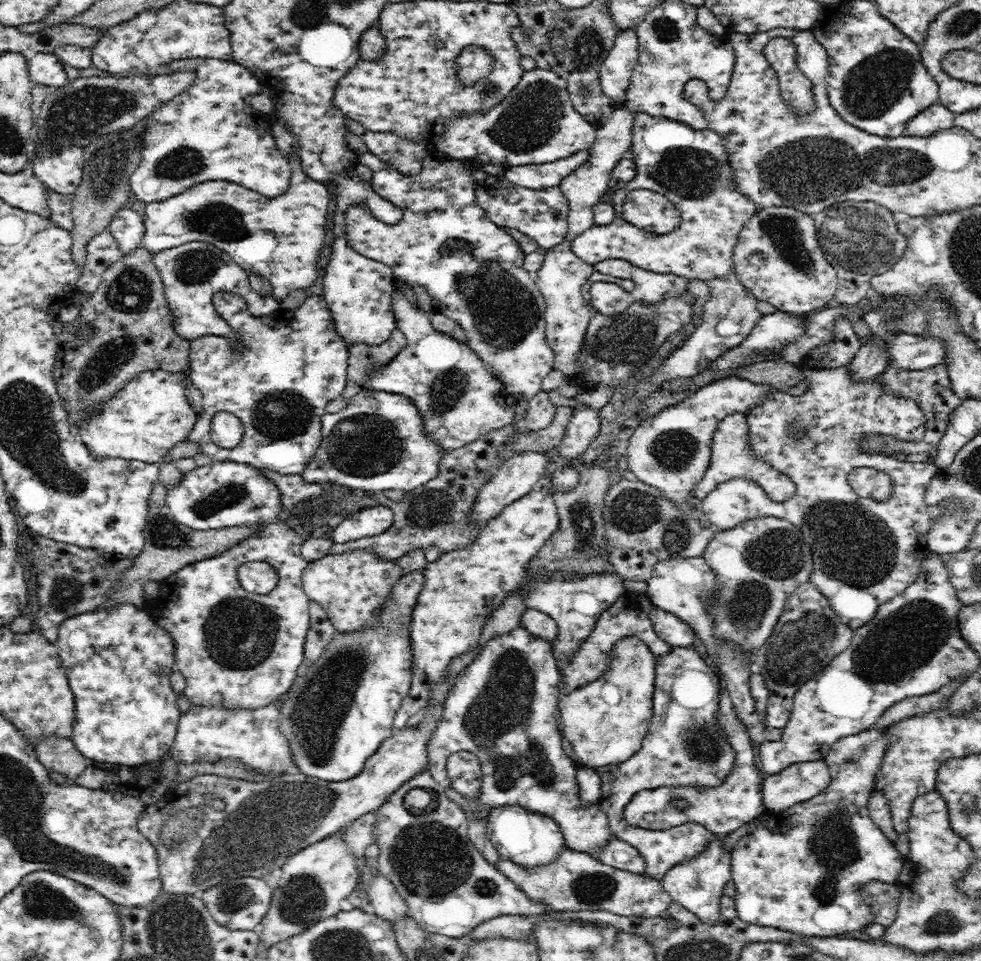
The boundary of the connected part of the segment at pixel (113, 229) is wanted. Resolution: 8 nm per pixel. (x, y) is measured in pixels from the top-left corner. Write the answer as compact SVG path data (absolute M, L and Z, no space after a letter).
M122 207L110 221L108 230L118 241L122 254L131 253L141 247L145 234L144 219L133 209Z

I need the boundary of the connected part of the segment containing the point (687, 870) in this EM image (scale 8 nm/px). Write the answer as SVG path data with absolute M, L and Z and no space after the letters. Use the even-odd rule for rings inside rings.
M714 835L710 846L687 861L675 864L661 878L663 887L672 897L673 902L677 902L682 906L691 910L698 918L706 924L716 924L720 918L720 898L724 894L724 886L732 879L732 854L733 848L726 850L723 848L722 841L718 835Z

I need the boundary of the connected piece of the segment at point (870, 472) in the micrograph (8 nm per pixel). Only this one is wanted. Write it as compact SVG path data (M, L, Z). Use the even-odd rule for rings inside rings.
M869 467L854 468L848 474L848 483L858 497L871 498L882 502L890 498L893 484L887 472L878 471Z

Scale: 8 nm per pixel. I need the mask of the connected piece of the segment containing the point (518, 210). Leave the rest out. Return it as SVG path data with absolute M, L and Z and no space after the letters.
M474 165L473 170L480 170L488 175L487 179L477 182L475 195L480 207L498 227L522 232L545 250L566 239L569 200L559 186L532 190L515 185L505 177L506 169L502 169L500 165Z

